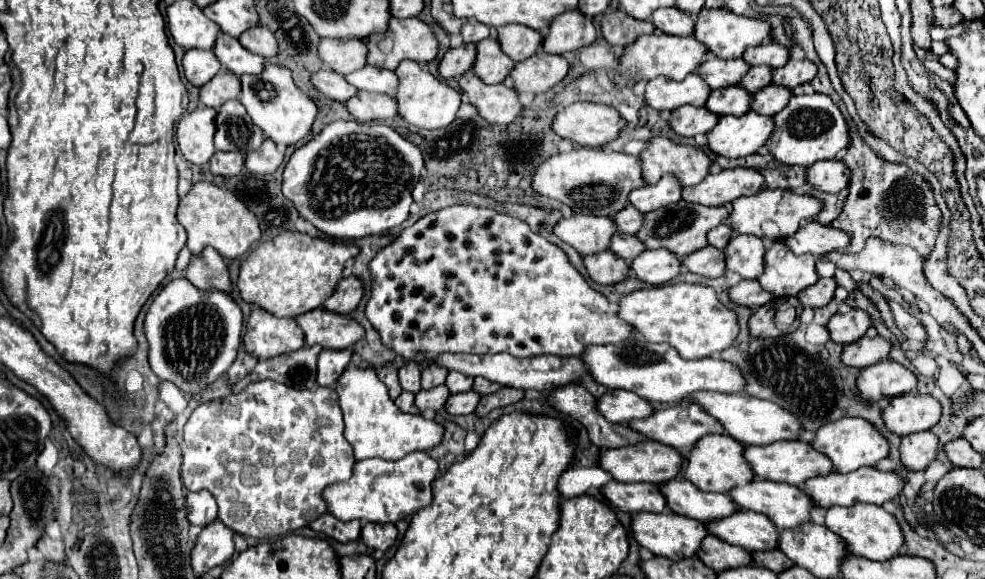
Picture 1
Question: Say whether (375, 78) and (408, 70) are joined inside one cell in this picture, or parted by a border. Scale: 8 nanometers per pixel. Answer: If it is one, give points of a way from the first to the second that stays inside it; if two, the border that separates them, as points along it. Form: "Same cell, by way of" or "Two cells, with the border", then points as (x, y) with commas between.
Two cells, with the border (394, 70), (395, 75), (397, 75), (399, 80), (399, 84), (394, 96)

